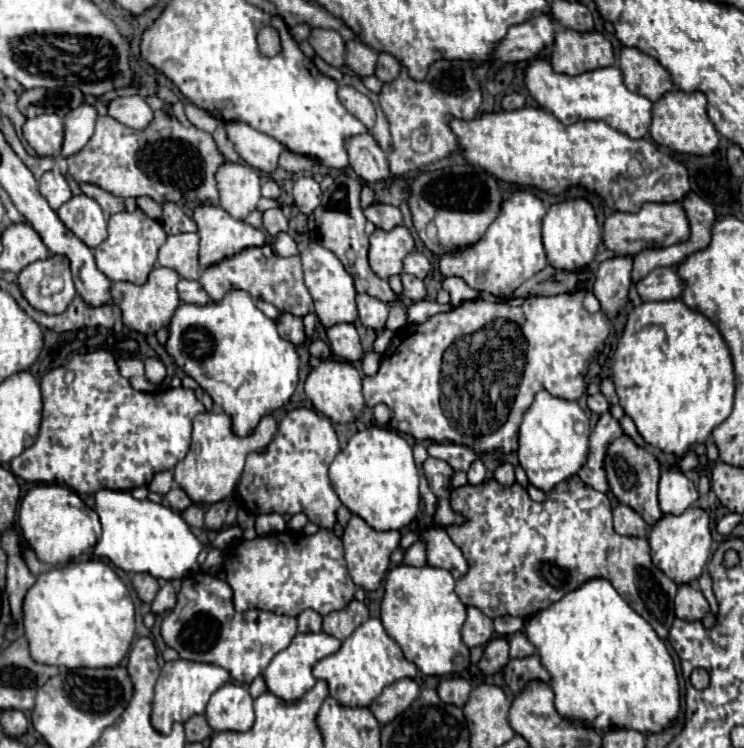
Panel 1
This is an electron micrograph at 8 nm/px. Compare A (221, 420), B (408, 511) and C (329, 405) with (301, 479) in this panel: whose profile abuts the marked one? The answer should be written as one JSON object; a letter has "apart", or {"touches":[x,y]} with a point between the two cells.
{"A":{"touches":[255,451]},"B":{"touches":[330,479]},"C":{"touches":[320,413]}}

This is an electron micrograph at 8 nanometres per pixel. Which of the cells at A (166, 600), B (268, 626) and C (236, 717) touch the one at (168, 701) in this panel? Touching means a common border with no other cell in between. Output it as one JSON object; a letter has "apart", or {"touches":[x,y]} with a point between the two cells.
{"A":"apart","B":{"touches":[208,663]},"C":{"touches":[213,693]}}

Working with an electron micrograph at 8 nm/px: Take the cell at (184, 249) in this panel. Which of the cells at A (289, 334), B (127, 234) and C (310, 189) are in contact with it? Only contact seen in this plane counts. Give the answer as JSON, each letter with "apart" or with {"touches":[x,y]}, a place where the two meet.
{"A":"apart","B":{"touches":[159,249]},"C":"apart"}

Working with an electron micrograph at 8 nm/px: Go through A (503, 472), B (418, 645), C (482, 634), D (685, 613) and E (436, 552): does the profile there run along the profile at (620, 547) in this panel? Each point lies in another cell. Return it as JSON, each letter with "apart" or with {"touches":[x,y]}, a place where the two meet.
{"A":{"touches":[502,483]},"B":{"touches":[457,594]},"C":{"touches":[481,611]},"D":{"touches":[673,601]},"E":{"touches":[460,550]}}

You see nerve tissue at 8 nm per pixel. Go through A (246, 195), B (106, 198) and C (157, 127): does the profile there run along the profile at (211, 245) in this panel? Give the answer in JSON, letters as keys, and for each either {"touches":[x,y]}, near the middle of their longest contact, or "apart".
{"A":{"touches":[229,213]},"B":"apart","C":{"touches":[205,203]}}

